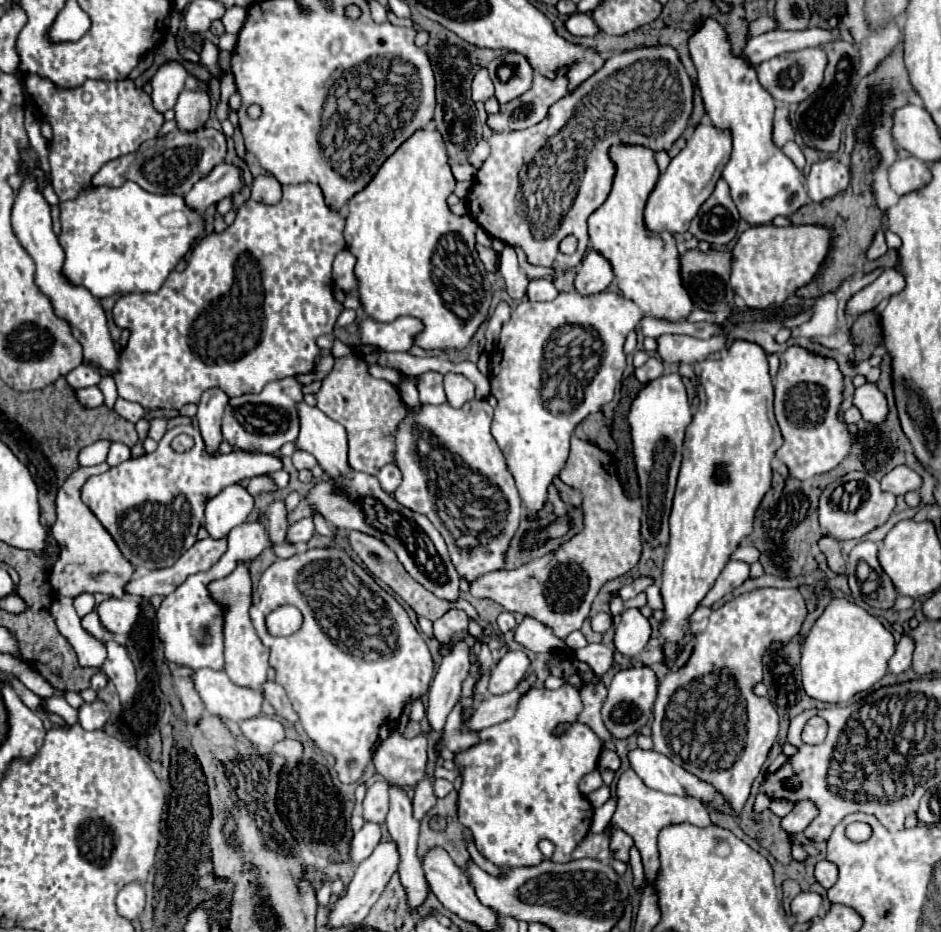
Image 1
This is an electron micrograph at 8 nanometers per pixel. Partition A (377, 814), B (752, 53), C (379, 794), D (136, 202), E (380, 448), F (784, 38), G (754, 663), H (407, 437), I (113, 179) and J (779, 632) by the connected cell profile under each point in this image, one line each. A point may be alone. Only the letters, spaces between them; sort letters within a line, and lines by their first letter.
A C
B F
D
E
G J
H
I

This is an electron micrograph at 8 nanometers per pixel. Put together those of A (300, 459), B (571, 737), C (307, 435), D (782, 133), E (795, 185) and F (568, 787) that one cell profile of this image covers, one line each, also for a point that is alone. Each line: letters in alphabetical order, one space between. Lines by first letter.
A
B F
C
D
E

